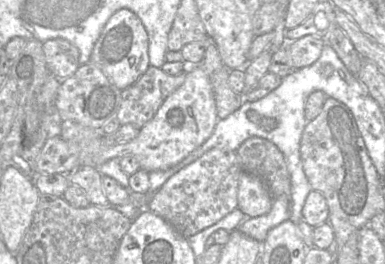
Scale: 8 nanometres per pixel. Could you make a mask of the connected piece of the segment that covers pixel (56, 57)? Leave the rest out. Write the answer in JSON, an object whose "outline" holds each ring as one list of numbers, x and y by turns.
{"outline":[[61,38,43,43,43,50,50,73,60,81,72,76,79,68,79,50]]}

